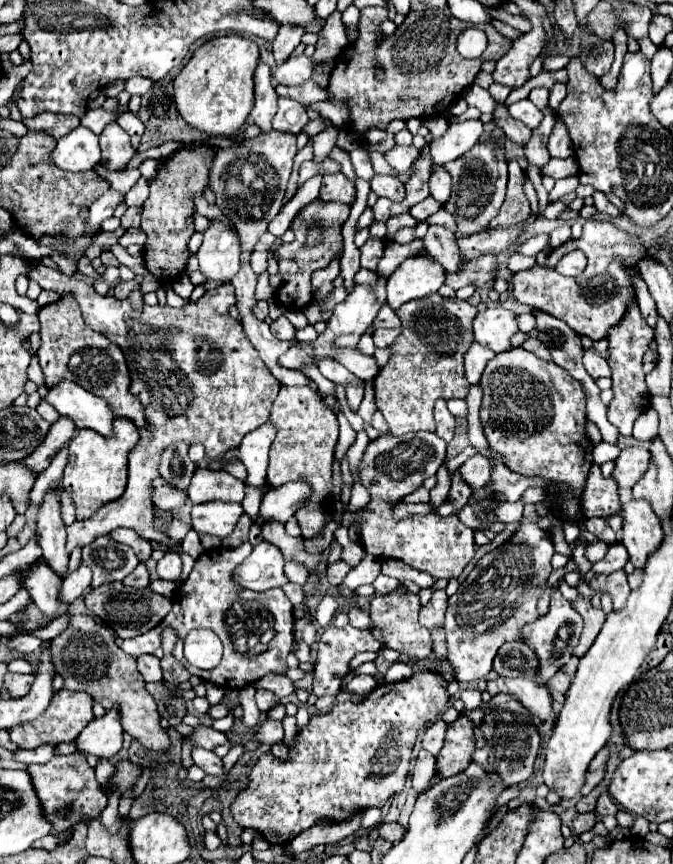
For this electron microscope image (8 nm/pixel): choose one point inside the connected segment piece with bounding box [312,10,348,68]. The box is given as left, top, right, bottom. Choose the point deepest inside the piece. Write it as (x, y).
(332, 41)

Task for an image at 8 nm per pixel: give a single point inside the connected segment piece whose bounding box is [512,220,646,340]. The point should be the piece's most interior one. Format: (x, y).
(590, 303)

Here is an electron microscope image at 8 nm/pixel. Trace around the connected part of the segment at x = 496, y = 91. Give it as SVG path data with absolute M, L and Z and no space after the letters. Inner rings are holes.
M492 84L490 88L490 94L492 94L492 98L496 100L496 102L506 102L506 98L508 98L508 94L512 92L512 88L508 88L508 86L502 86L502 84Z

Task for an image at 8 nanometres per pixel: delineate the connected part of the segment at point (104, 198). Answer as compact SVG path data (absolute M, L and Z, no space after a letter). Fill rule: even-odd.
M106 190L92 206L90 206L90 218L88 218L88 226L98 226L102 220L110 218L116 210L118 204L124 202L124 194L116 192L116 190Z

